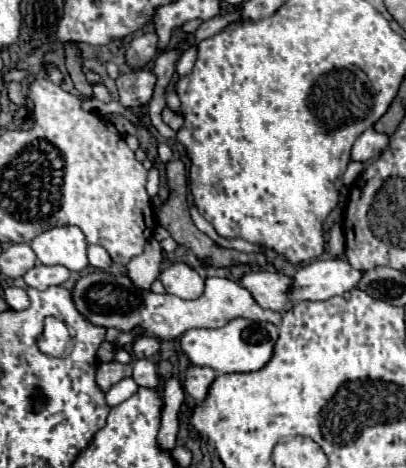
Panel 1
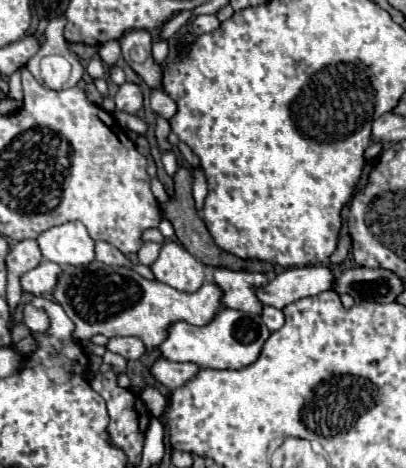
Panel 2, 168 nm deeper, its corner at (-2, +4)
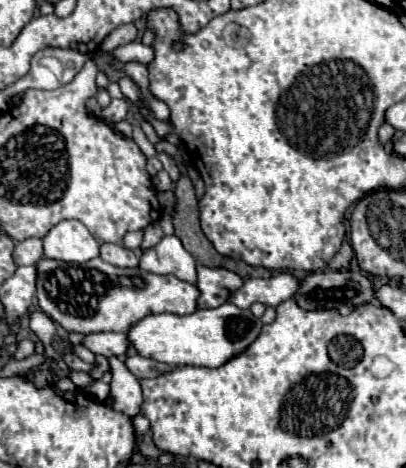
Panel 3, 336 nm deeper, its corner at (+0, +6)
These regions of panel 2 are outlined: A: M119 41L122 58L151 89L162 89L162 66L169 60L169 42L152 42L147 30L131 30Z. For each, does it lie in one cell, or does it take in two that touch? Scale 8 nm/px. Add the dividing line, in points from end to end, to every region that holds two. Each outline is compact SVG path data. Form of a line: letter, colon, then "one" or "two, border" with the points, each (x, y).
A: two, border (152, 42), (151, 57), (161, 66)

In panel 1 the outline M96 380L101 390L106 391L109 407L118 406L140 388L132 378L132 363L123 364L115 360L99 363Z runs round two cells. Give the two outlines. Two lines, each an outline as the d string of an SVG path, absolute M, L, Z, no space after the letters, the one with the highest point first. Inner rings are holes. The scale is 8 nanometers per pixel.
M115 360L99 363L97 367L97 384L103 391L108 391L116 382L125 377L132 377L132 363L123 364Z
M125 377L123 380L116 382L114 386L106 391L106 402L109 407L118 406L124 400L129 399L137 389L140 387L138 386L137 382L133 380L132 377Z

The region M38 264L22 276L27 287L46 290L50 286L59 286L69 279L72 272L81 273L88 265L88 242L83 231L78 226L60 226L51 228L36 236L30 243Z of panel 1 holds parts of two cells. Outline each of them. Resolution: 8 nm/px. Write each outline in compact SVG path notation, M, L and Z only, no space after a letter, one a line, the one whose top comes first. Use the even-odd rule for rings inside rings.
M78 226L51 228L30 243L38 263L61 265L73 273L81 273L88 265L88 242Z
M38 263L34 268L22 276L27 283L27 287L46 290L50 286L59 286L69 279L72 271L61 265L47 266Z

